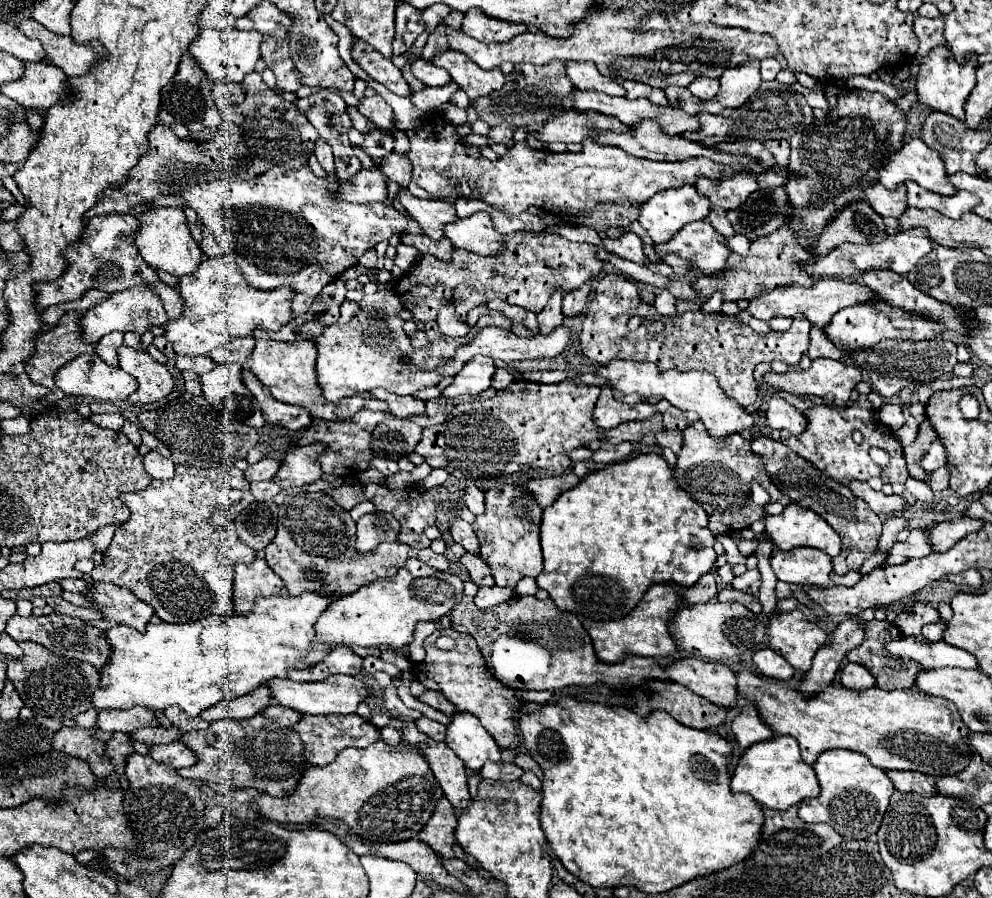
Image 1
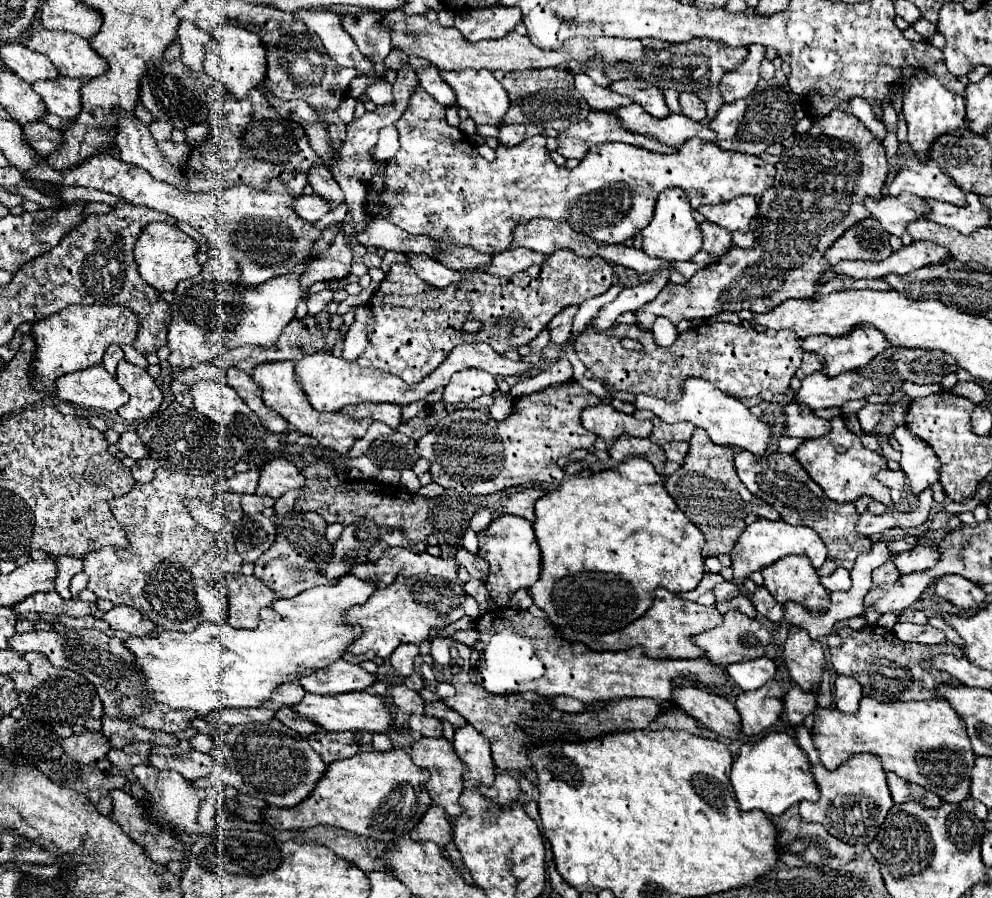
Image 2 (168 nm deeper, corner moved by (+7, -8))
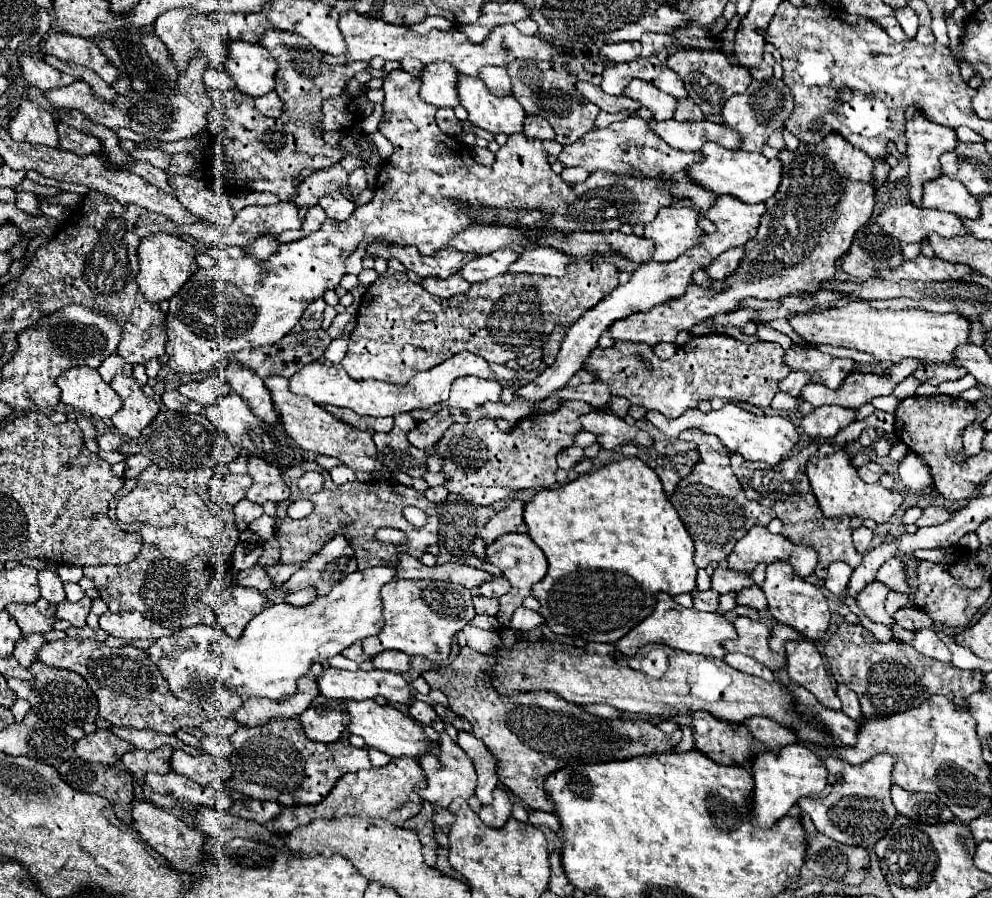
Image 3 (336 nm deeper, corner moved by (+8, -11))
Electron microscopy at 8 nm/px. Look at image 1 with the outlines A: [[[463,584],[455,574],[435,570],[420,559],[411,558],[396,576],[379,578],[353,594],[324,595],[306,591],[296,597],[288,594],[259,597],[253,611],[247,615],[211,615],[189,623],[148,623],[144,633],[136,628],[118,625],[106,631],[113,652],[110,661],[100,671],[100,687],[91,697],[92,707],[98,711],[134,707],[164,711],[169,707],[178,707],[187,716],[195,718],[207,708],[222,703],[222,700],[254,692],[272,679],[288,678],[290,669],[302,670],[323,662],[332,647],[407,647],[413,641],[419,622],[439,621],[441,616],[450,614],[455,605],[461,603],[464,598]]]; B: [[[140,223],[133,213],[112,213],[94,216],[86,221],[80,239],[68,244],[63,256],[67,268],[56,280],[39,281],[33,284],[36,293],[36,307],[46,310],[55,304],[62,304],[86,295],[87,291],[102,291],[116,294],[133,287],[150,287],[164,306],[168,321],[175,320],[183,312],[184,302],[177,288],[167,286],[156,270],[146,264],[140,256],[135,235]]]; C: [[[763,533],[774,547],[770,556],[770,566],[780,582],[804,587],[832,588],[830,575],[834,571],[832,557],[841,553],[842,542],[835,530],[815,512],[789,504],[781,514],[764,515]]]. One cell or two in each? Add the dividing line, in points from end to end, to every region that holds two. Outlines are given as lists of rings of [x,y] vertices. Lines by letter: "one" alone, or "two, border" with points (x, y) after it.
A: two, border (338, 595), (318, 616), (314, 624), (315, 635), (332, 646)
B: one
C: two, border (774, 547), (785, 550), (797, 546), (813, 547), (826, 552), (831, 557)

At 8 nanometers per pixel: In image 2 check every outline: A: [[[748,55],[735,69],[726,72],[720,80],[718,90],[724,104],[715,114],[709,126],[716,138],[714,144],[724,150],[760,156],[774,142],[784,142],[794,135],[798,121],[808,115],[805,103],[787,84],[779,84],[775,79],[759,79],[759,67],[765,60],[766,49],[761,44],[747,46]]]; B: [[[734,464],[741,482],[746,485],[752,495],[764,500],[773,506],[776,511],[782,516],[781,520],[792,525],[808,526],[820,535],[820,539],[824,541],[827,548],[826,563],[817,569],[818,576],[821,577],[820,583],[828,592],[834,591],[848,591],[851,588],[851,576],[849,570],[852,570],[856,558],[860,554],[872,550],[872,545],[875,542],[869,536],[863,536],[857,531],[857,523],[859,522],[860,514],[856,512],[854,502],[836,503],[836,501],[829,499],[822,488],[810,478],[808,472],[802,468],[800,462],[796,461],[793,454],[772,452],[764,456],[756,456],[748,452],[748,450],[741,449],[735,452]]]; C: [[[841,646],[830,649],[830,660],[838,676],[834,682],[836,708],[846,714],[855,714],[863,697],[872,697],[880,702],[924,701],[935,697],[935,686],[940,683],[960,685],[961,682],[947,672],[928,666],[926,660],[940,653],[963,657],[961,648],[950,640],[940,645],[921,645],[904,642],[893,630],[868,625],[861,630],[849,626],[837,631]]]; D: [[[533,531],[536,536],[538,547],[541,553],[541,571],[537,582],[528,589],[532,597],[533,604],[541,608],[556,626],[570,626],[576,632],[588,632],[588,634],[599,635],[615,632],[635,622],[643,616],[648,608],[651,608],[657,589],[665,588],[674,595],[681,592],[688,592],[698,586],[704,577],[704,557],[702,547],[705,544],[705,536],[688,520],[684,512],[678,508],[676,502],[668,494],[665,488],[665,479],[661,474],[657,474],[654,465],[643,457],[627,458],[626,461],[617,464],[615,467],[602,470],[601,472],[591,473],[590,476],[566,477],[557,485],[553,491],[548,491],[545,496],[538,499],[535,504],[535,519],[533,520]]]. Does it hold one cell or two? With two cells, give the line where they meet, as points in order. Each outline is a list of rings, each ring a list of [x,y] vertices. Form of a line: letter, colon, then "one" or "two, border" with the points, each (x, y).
A: two, border (759, 79), (754, 91), (748, 97), (725, 103)
B: two, border (848, 570), (844, 567), (837, 567), (829, 575), (821, 577)
C: two, border (838, 675), (851, 676), (860, 685), (863, 696)
D: one

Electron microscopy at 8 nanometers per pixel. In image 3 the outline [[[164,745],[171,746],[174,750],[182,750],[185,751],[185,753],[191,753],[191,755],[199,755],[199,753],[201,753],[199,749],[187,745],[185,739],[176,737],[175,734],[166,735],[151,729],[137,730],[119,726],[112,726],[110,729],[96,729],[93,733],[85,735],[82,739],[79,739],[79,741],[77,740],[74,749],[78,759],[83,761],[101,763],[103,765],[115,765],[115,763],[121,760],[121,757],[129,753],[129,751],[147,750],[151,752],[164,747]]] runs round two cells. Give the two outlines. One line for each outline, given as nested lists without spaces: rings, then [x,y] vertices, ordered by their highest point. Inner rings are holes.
[[[112,726],[110,731],[119,739],[123,739],[127,744],[132,745],[134,750],[147,750],[149,752],[160,749],[164,745],[173,747],[174,750],[182,750],[191,755],[199,755],[201,751],[187,745],[185,739],[176,737],[175,734],[166,735],[151,729],[129,729],[119,726]]]
[[[100,728],[77,740],[74,749],[78,759],[103,765],[115,765],[123,755],[134,751],[132,745],[119,739],[110,729]]]

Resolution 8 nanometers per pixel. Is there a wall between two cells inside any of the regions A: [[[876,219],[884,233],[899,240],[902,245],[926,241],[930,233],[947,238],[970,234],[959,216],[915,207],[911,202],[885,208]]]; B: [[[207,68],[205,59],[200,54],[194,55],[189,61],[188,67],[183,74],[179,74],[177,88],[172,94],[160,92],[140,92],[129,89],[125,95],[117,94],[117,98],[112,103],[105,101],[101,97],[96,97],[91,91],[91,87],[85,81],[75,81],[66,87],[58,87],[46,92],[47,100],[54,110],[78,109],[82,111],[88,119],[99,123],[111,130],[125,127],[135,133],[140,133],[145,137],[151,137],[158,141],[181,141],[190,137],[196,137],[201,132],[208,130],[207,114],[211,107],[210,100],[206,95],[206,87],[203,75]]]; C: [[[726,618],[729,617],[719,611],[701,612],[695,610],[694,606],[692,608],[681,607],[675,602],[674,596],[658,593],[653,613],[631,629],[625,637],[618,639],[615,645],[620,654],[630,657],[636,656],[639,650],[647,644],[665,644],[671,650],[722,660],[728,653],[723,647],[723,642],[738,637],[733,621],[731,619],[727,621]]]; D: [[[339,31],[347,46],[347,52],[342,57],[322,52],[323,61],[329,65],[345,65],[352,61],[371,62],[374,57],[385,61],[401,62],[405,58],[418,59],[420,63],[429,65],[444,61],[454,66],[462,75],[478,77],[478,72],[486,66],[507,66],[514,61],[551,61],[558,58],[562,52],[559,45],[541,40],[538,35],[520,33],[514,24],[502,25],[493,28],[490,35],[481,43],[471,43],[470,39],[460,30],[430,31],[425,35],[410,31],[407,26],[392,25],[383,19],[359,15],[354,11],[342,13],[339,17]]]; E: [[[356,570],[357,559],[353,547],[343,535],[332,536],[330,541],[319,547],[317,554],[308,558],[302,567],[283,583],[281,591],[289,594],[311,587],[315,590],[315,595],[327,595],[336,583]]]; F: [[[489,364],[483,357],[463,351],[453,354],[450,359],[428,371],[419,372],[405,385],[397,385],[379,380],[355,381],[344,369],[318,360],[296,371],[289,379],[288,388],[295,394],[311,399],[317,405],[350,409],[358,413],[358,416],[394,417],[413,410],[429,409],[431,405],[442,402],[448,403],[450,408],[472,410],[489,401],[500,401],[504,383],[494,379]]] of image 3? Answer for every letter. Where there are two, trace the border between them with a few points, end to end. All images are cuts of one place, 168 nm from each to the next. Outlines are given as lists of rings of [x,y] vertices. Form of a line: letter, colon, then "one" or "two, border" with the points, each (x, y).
A: one
B: one
C: one
D: one
E: one
F: two, border (493, 377), (459, 376), (450, 385), (447, 401)

